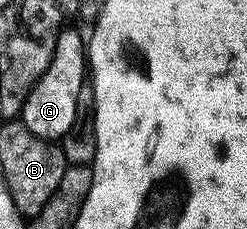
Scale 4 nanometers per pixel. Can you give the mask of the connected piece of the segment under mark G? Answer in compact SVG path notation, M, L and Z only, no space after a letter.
M62 29L61 35L55 40L55 52L51 56L51 64L47 64L47 72L43 72L43 76L39 76L35 88L31 88L19 115L19 121L27 128L31 128L31 132L35 132L35 136L40 138L61 140L64 137L75 121L75 104L78 103L79 88L87 82L86 39L83 34L81 38L79 31L69 29Z

